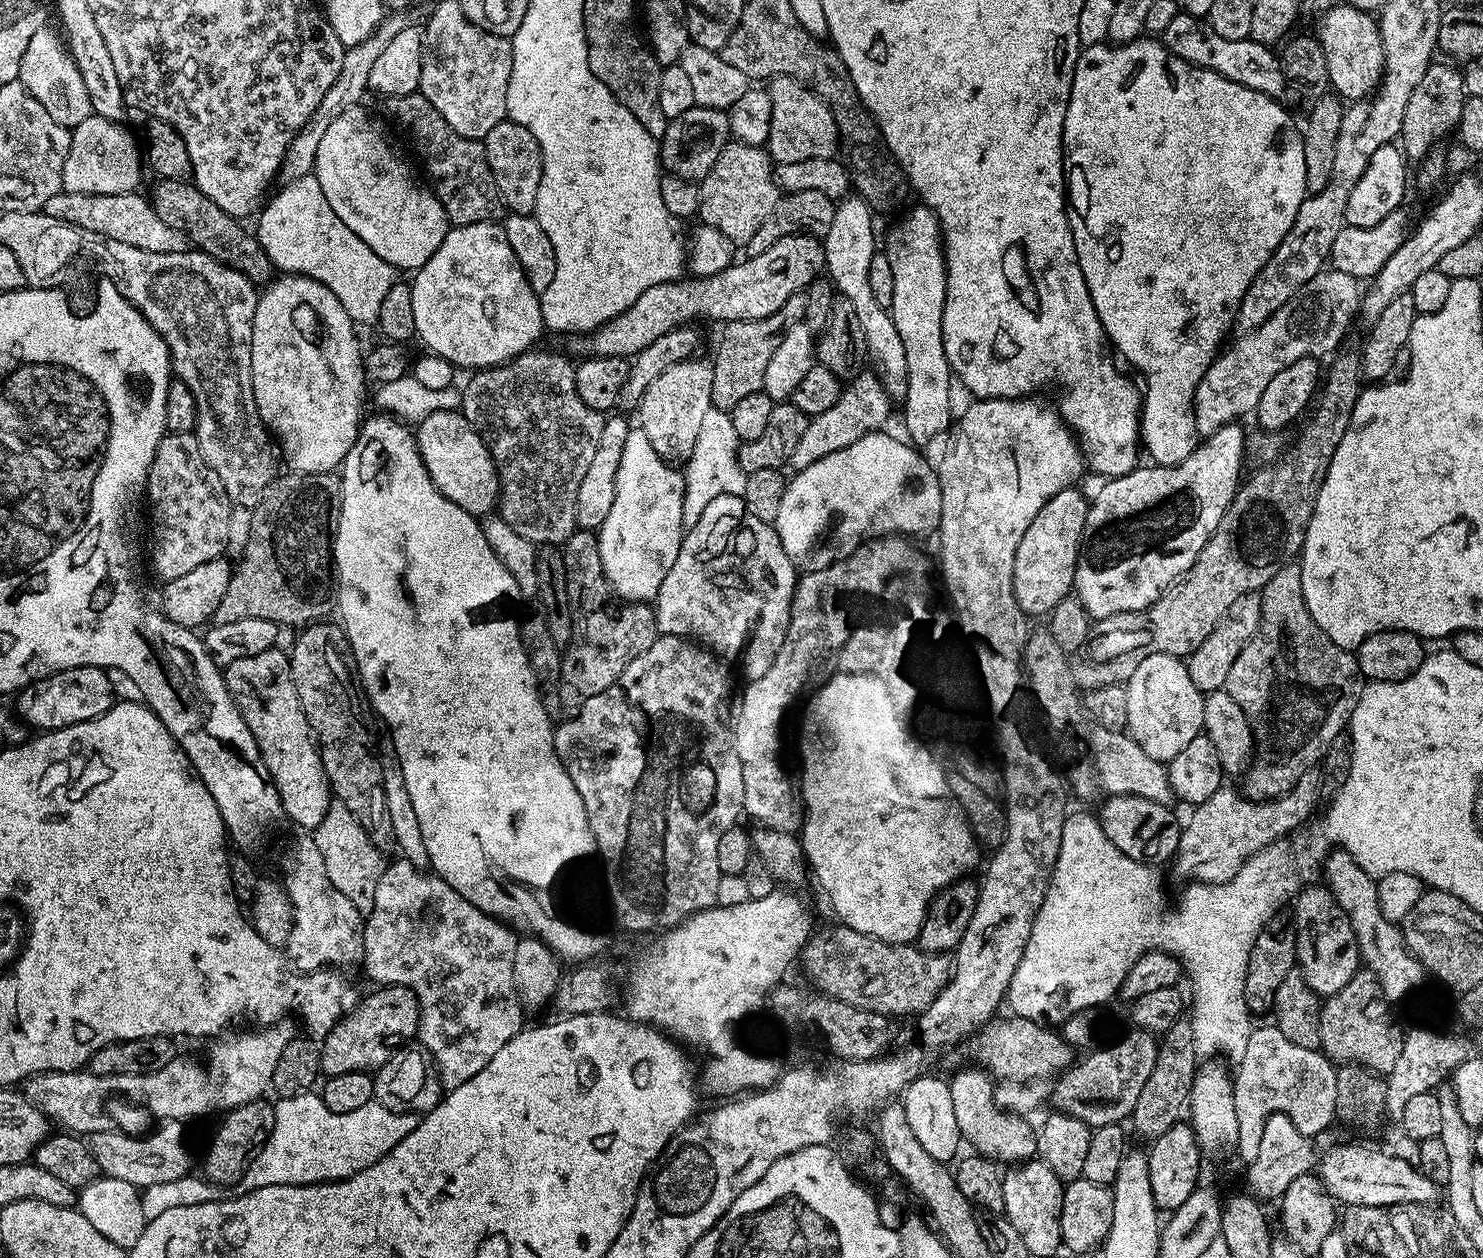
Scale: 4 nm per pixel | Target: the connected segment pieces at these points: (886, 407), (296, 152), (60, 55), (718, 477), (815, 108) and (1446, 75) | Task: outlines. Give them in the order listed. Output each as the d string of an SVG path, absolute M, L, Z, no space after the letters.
M875 371L860 372L851 379L834 406L809 419L806 431L802 433L802 438L798 441L798 446L794 446L794 454L790 454L788 464L791 467L794 466L793 469L796 470L805 468L818 462L818 458L826 454L850 446L867 433L881 431L887 425L885 422L890 414L890 406L892 406L891 397L882 386Z
M394 12L387 15L383 22L376 27L374 34L370 38L366 38L366 40L345 49L342 60L342 70L339 71L339 76L335 80L334 86L330 86L325 97L322 98L322 102L320 102L318 108L314 110L314 114L311 115L311 118L307 120L302 130L300 130L292 140L291 146L284 156L280 176L285 183L292 182L304 176L309 176L315 171L318 145L322 142L322 137L326 134L327 127L329 127L339 115L344 114L346 110L350 108L357 107L362 102L360 100L364 92L367 93L369 89L368 82L371 67L374 66L379 54L382 54L395 34L400 34L402 29L411 27L412 22L408 20L407 16L409 15L404 12Z
M40 28L38 34L30 38L26 54L22 54L19 83L24 85L24 89L33 98L42 102L46 114L50 114L54 122L71 130L86 122L86 118L90 118L94 113L90 106L90 94L86 94L86 82L82 82L82 74L68 52L65 41L58 35L57 29L53 28Z
M723 408L706 410L698 429L698 438L694 442L694 450L688 455L683 465L684 501L682 502L682 522L685 529L698 526L698 518L719 496L743 496L746 490L746 478L738 462L738 450L741 440L734 430L731 411Z
M773 76L767 81L766 91L770 94L770 134L766 151L777 165L798 163L808 158L830 159L837 155L840 147L840 135L834 114L820 96L816 96L805 85L789 76Z
M1433 62L1428 65L1426 74L1414 86L1414 94L1410 94L1410 102L1406 102L1406 115L1402 117L1402 130L1398 140L1402 151L1409 161L1423 160L1433 146L1441 143L1440 139L1448 131L1455 129L1460 123L1462 106L1466 99L1464 91L1464 72L1455 63Z

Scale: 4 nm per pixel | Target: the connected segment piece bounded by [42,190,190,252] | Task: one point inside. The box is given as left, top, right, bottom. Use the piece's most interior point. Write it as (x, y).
(128, 218)

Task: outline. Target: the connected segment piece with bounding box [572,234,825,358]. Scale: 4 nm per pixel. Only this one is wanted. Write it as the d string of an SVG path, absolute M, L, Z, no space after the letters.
M793 234L774 242L774 246L770 246L770 250L762 250L762 254L748 256L741 264L740 262L741 260L733 262L728 268L713 276L681 278L665 284L650 286L650 290L643 292L638 298L638 302L634 302L634 306L630 306L625 312L615 316L613 320L608 320L605 324L600 325L595 332L587 333L583 339L573 339L576 340L572 344L573 350L580 352L585 348L588 351L585 353L592 356L635 358L640 355L642 350L646 350L646 346L650 346L650 342L662 338L662 334L681 326L691 325L699 316L709 316L712 320L720 320L719 322L766 318L770 314L782 310L782 306L786 306L786 298L790 298L795 292L804 292L808 284L825 271L824 246L815 236Z

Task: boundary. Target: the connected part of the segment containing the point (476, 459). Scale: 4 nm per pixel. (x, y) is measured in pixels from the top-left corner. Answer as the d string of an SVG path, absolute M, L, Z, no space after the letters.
M460 410L430 414L415 425L414 435L422 462L441 496L450 498L454 506L462 506L462 510L477 518L487 517L497 507L500 475L496 473L490 450Z

